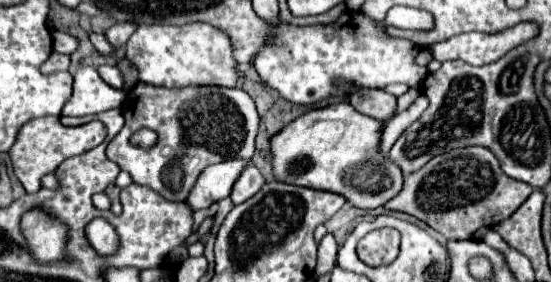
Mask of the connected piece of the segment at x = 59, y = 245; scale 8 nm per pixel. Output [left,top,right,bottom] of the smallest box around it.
[20,206,72,266]

